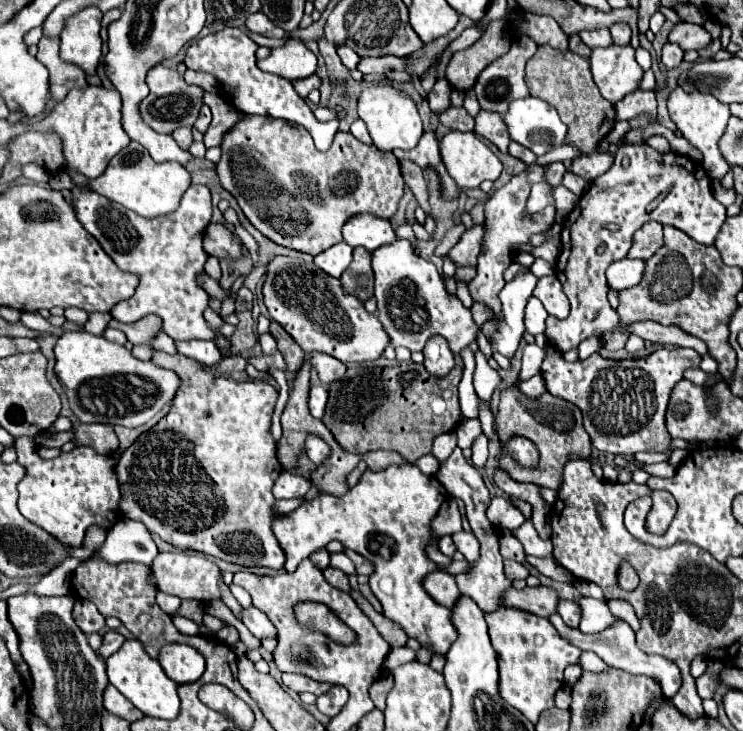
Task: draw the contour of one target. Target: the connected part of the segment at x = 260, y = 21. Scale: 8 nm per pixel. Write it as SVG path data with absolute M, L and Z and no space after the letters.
M263 12L251 14L251 16L247 18L245 26L247 26L251 32L263 34L263 36L267 36L267 38L283 38L283 36L285 36L285 32L283 32L279 26L275 26Z

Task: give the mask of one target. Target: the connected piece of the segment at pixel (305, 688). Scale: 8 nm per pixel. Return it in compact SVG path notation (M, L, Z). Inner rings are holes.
M285 672L283 674L283 686L287 686L289 690L301 694L301 692L313 692L315 696L323 694L325 690L329 690L332 685L329 683L317 682L317 680L309 680L307 676L299 676L293 672Z

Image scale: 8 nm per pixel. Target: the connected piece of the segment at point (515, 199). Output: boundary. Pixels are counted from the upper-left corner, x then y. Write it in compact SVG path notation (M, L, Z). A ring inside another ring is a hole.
M543 164L527 166L523 172L513 176L509 184L495 190L485 204L485 240L483 240L483 248L481 248L477 260L477 276L469 282L469 292L471 292L473 300L481 300L487 306L491 306L491 310L495 312L495 318L499 322L503 318L503 310L499 304L499 292L505 286L503 277L505 268L509 268L515 262L515 254L517 254L515 246L529 244L533 234L545 232L555 222L555 206L547 206L545 212L539 212L539 214L531 214L531 216L525 214L527 196L531 192L531 186L537 182L547 184L545 170L547 170L547 166L543 166Z

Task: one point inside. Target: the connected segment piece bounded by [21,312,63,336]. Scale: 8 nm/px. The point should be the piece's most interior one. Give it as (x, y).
(34, 320)

